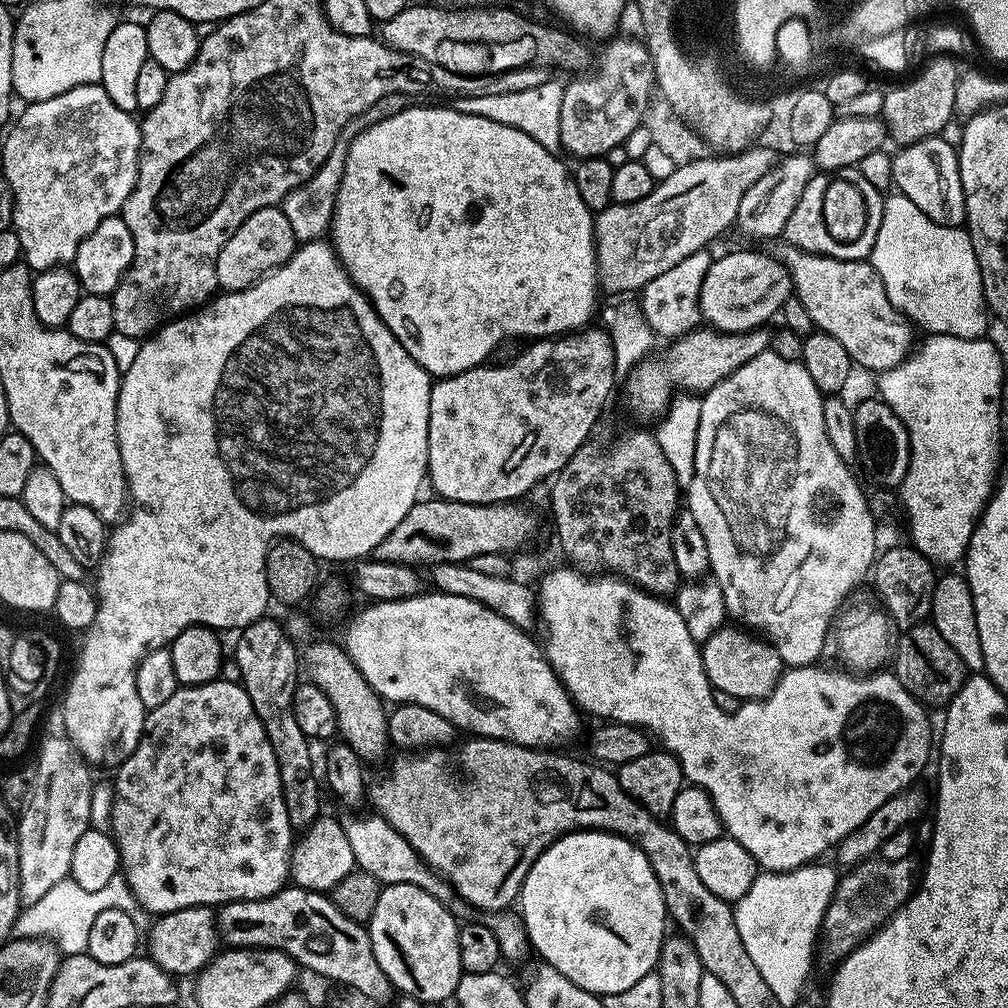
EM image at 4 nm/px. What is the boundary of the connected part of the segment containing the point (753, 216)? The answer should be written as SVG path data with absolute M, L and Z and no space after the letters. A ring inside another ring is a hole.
M796 150L793 156L785 160L783 157L769 172L762 174L762 178L758 178L758 182L754 182L746 194L742 194L742 203L736 215L738 228L756 240L772 242L783 237L786 222L790 222L790 214L794 214L794 206L798 206L798 198L802 198L802 190L806 190L817 172L813 157L807 151Z

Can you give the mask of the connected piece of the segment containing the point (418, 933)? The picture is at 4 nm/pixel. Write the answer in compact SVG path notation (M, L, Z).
M386 884L380 889L380 897L366 927L370 946L374 946L374 958L378 958L378 966L382 966L382 974L390 978L392 987L397 993L413 996L424 1006L440 1004L443 1000L451 1001L455 997L464 967L458 958L460 924L450 911L449 905L438 902L438 898L426 894L426 890L418 886Z

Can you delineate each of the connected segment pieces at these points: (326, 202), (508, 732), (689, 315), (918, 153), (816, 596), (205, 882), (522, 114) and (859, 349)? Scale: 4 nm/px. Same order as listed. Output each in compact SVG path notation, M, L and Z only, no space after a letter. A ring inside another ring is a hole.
M394 91L392 94L386 94L383 98L378 98L373 105L368 106L366 110L346 122L342 128L338 141L334 144L334 150L330 157L319 167L310 179L302 186L296 187L281 201L280 207L286 218L290 221L290 226L294 229L294 234L299 243L308 243L312 240L321 239L328 231L331 225L333 208L337 202L338 186L341 184L342 171L345 169L345 158L349 152L349 144L370 126L377 122L382 122L385 118L393 117L395 113L401 113L402 110L412 107L423 107L426 105L427 96L424 92L416 95L408 94L402 91Z
M435 590L421 591L419 596L402 598L401 600L378 600L367 605L348 624L348 629L344 632L342 647L347 652L348 657L358 666L362 678L370 682L370 686L380 695L381 700L398 704L417 704L426 706L426 710L434 710L434 714L442 714L461 733L471 734L476 738L485 740L509 740L512 744L526 746L527 748L538 748L541 750L551 749L553 746L564 746L567 740L572 740L576 736L576 731L580 728L581 713L578 711L576 703L570 698L570 694L564 688L556 672L550 666L544 656L543 647L531 640L529 633L525 629L514 626L502 618L502 614L494 614L482 602L474 602L470 598L462 598L458 594L446 594Z
M707 249L690 254L685 260L673 266L667 272L648 282L640 291L638 300L643 316L655 330L657 337L673 340L699 327L701 288L704 285L706 271L712 265L713 255Z
M943 135L922 138L913 144L897 147L892 156L892 182L895 191L910 198L926 218L951 228L966 221L966 198L960 177L960 158L957 149Z
M769 350L758 354L758 358L750 358L750 362L736 368L726 379L708 389L703 393L700 405L702 418L698 422L698 442L694 450L694 478L686 486L686 511L694 514L694 522L698 522L702 538L706 538L706 551L710 554L708 566L711 579L716 580L722 590L728 616L741 620L736 622L767 640L788 668L805 668L808 664L816 664L824 652L824 643L827 640L829 643L830 629L838 613L845 607L849 599L847 596L863 580L865 583L878 555L878 547L876 548L878 521L872 515L868 496L860 489L860 484L852 473L853 469L846 462L842 462L842 458L838 458L834 446L830 446L830 438L826 438L826 418L822 418L824 396L820 388L814 386L814 378L806 374L803 362L787 360L777 352Z
M221 678L206 682L202 686L177 687L176 692L170 694L166 702L162 702L162 706L147 713L144 736L138 742L134 754L130 754L130 758L126 758L126 762L122 762L115 769L114 775L116 793L110 817L110 835L120 851L122 875L141 909L145 908L156 916L165 916L174 910L223 906L239 900L261 900L278 894L289 883L294 829L290 826L282 794L282 778L278 778L278 758L274 758L274 746L270 746L270 738L266 738L266 730L258 714L254 714L254 706L243 684Z
M549 80L533 89L511 91L507 94L456 96L453 97L452 107L459 113L474 114L522 130L524 134L534 138L539 145L545 146L546 150L557 153L561 149L559 111L562 108L563 93L564 87L561 81Z
M787 242L773 243L770 255L786 266L795 299L806 306L813 329L830 334L830 338L838 338L846 354L850 354L853 365L860 367L861 364L873 374L879 374L901 364L913 351L914 325L896 309L890 298L886 298L882 278L868 260L816 256Z

